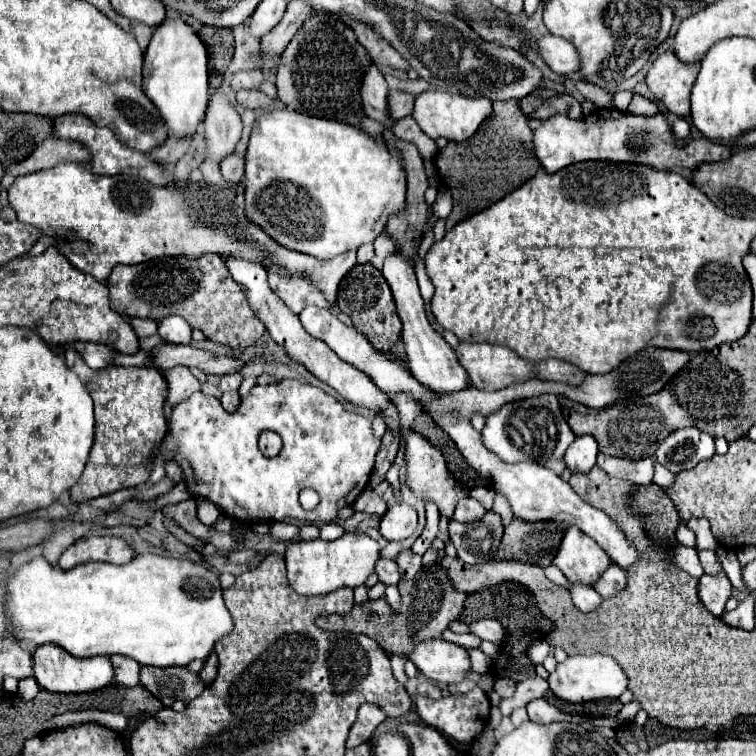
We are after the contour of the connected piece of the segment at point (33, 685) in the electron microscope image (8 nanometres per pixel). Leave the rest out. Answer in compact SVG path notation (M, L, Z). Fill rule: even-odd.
M25 678L25 680L19 682L17 694L19 694L23 700L33 700L33 698L37 696L37 692L39 692L39 686L37 686L37 682L35 682L33 678Z

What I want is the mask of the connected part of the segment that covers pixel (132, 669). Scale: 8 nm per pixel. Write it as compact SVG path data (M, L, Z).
M113 654L109 656L111 658L111 664L113 664L113 670L115 670L115 680L123 686L137 686L139 684L139 662L135 662L133 658L127 658L127 656L119 656L119 654Z

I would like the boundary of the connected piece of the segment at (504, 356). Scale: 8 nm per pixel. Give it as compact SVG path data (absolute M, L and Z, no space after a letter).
M459 342L455 348L455 354L459 358L459 364L465 368L465 372L471 378L471 384L479 390L501 390L513 382L521 382L527 378L533 378L533 364L519 358L513 350L505 346L493 346L493 344L477 344L477 342Z

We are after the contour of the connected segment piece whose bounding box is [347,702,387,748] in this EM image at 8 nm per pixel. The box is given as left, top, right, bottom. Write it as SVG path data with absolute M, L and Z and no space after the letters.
M369 702L361 704L359 714L357 714L357 720L355 720L355 724L351 726L351 730L349 730L347 748L355 748L355 746L359 746L361 742L369 742L371 736L373 736L373 732L375 732L375 728L377 728L385 718L387 718L387 714L385 714L379 706L369 704Z

